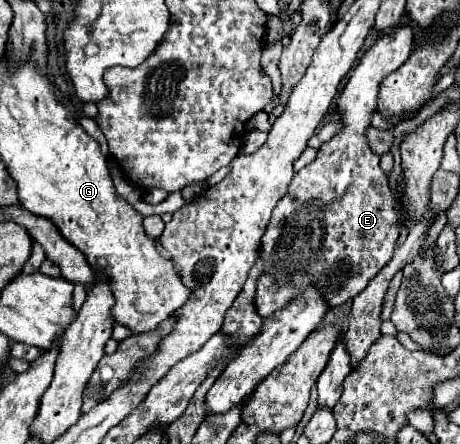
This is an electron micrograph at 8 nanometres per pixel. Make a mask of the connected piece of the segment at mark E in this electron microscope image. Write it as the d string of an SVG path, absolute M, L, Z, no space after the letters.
M409 25L395 27L391 33L379 37L361 57L359 65L353 69L345 89L339 95L337 109L341 115L341 121L345 129L337 133L331 141L323 143L317 159L309 163L305 169L295 173L287 195L277 203L273 217L269 221L269 227L261 239L261 255L265 261L265 273L259 277L257 283L257 311L261 317L269 317L283 305L287 305L293 297L305 291L307 285L321 281L325 283L329 275L333 275L333 267L337 261L343 261L349 265L349 271L345 275L345 283L337 293L329 293L329 305L341 305L349 299L353 299L357 293L365 289L365 285L387 265L387 261L393 257L395 241L399 237L397 231L397 213L395 213L395 199L393 191L389 187L389 177L379 167L379 155L375 155L369 145L365 131L371 125L371 115L377 109L377 95L381 81L393 73L397 67L401 67L409 53L413 51L413 29Z

